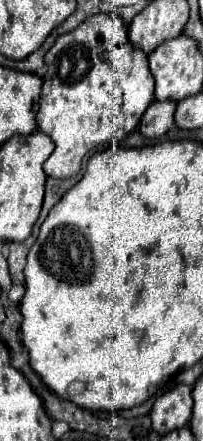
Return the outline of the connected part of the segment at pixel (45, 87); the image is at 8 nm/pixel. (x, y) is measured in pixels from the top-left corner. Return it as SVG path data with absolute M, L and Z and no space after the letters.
M90 16L90 20L84 20L76 30L62 34L46 54L46 68L48 72L42 84L36 122L38 130L48 134L56 144L54 152L44 162L44 172L50 178L70 178L78 174L82 158L92 148L102 144L114 145L114 142L120 142L124 136L134 132L144 110L154 100L154 78L148 68L148 56L128 42L126 26L116 16Z

